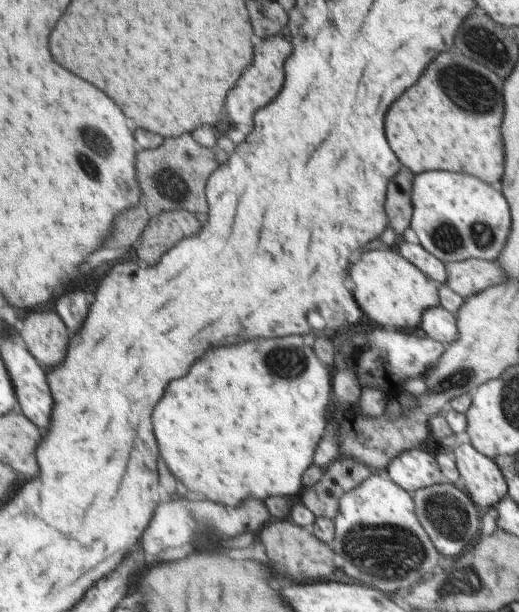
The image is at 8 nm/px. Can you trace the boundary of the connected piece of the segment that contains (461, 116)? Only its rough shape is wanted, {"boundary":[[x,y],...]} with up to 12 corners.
{"boundary":[[444,52],[388,110],[414,175],[503,176],[496,74]]}

